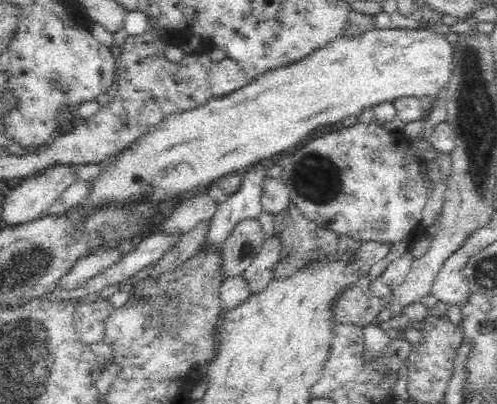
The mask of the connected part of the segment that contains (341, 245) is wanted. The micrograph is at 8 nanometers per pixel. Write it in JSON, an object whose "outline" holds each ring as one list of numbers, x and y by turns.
{"outline":[[291,203,284,211,274,215,273,235,280,238,282,242,282,251,280,251,280,261,273,270,273,277,287,276,293,270,299,268,305,262,315,260,322,256,332,256,339,258,340,256,351,256,351,253,357,248,358,241,348,236,343,236,327,228,320,228,318,225,309,221,303,213]]}

